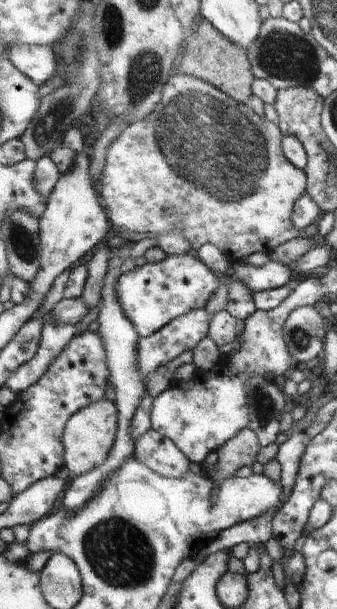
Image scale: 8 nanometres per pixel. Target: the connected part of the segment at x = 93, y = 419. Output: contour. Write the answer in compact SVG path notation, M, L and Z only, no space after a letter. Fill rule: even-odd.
M100 401L96 405L82 409L80 413L76 413L68 422L64 436L67 468L70 474L82 477L82 475L102 467L110 459L110 455L112 455L112 451L116 447L119 431L120 409L118 409L118 405L114 401Z

